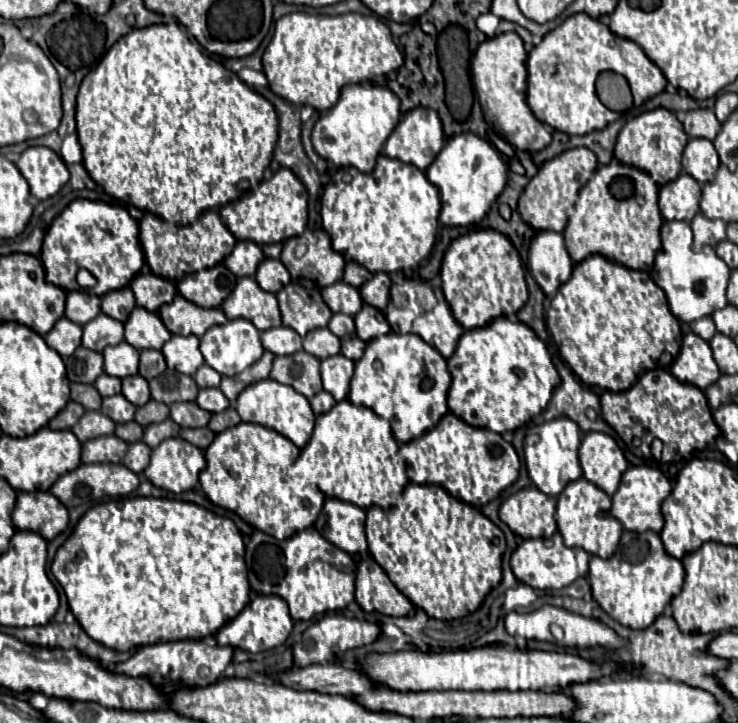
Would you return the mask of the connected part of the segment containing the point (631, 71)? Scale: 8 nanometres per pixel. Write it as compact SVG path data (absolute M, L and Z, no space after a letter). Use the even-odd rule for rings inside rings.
M574 14L558 28L548 32L540 46L534 46L528 54L528 106L534 116L566 134L590 134L606 128L618 118L616 112L608 110L596 96L594 82L604 70L612 70L624 76L630 84L634 107L660 94L666 88L666 78L642 52L642 48L626 38L610 32L606 24L588 14Z

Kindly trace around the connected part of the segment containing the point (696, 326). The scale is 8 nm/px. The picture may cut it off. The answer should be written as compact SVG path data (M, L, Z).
M710 316L692 322L692 324L690 324L690 330L692 330L694 334L698 334L702 340L710 340L710 338L716 334L716 326L714 326L714 322L712 322Z

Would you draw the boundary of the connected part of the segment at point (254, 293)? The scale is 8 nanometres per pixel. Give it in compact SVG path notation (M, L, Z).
M238 278L236 288L222 304L222 312L228 320L246 318L260 332L282 324L276 296L264 292L254 278Z

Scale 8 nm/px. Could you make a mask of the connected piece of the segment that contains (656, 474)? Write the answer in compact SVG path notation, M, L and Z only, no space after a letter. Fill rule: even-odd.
M630 466L626 474L622 476L618 492L612 496L612 514L622 522L622 526L630 532L646 532L654 530L660 532L664 526L664 518L660 512L662 500L670 494L672 486L670 480L652 466Z

